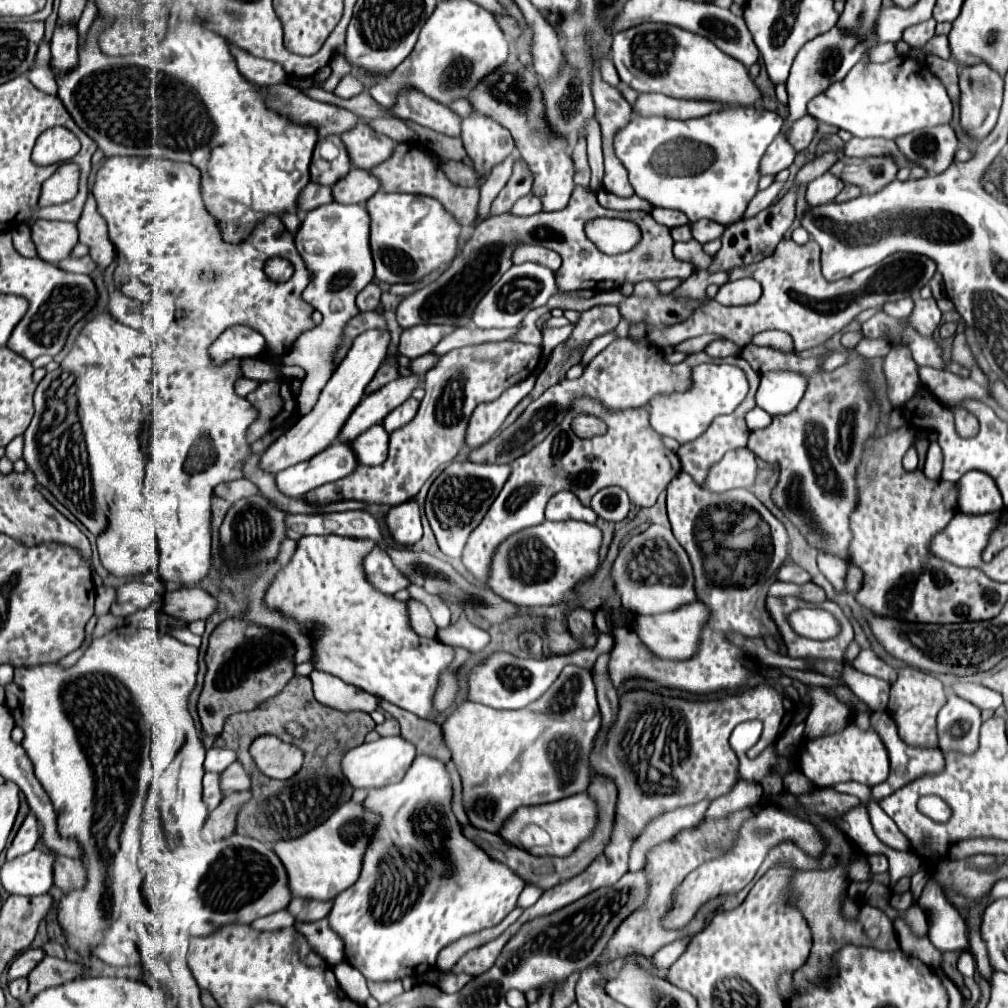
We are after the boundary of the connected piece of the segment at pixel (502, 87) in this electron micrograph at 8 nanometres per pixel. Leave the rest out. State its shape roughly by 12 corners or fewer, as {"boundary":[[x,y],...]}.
{"boundary":[[519,61],[467,99],[511,131],[533,193],[561,211],[575,189],[567,137],[545,117],[537,75]]}

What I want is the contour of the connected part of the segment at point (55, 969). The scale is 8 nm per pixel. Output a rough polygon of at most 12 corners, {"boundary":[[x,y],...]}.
{"boundary":[[45,957],[29,973],[29,999],[85,975],[83,963]]}

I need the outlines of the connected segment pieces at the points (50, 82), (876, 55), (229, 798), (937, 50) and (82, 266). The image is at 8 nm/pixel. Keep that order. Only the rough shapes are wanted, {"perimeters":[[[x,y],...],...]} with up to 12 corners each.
{"perimeters":[[[49,43],[37,51],[29,81],[43,93],[57,95],[55,77],[49,71]],[[895,43],[875,45],[871,63],[885,63],[897,57]],[[251,791],[225,795],[209,813],[203,839],[231,837]],[[935,35],[923,53],[949,59],[949,43],[945,35]],[[89,255],[65,259],[59,263],[63,271],[91,273],[99,265]]]}

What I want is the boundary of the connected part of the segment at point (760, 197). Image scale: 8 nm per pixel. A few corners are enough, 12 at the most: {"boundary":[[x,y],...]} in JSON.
{"boundary":[[775,181],[771,187],[753,197],[745,217],[767,209],[781,193],[785,183]]}

